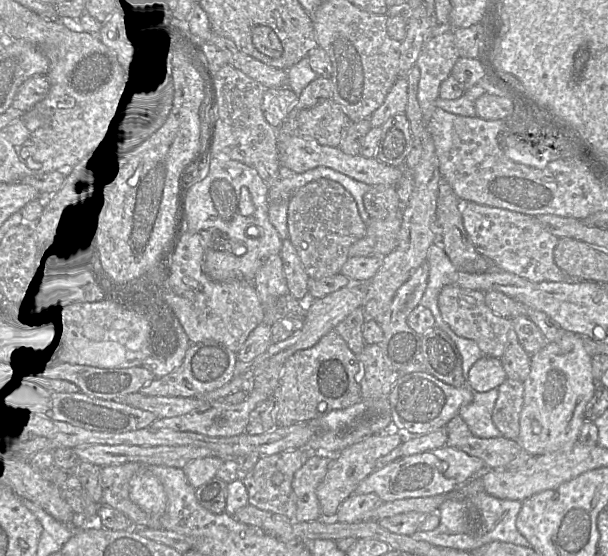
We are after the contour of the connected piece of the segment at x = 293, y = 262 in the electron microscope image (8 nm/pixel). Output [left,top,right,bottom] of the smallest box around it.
[280,238,308,299]

